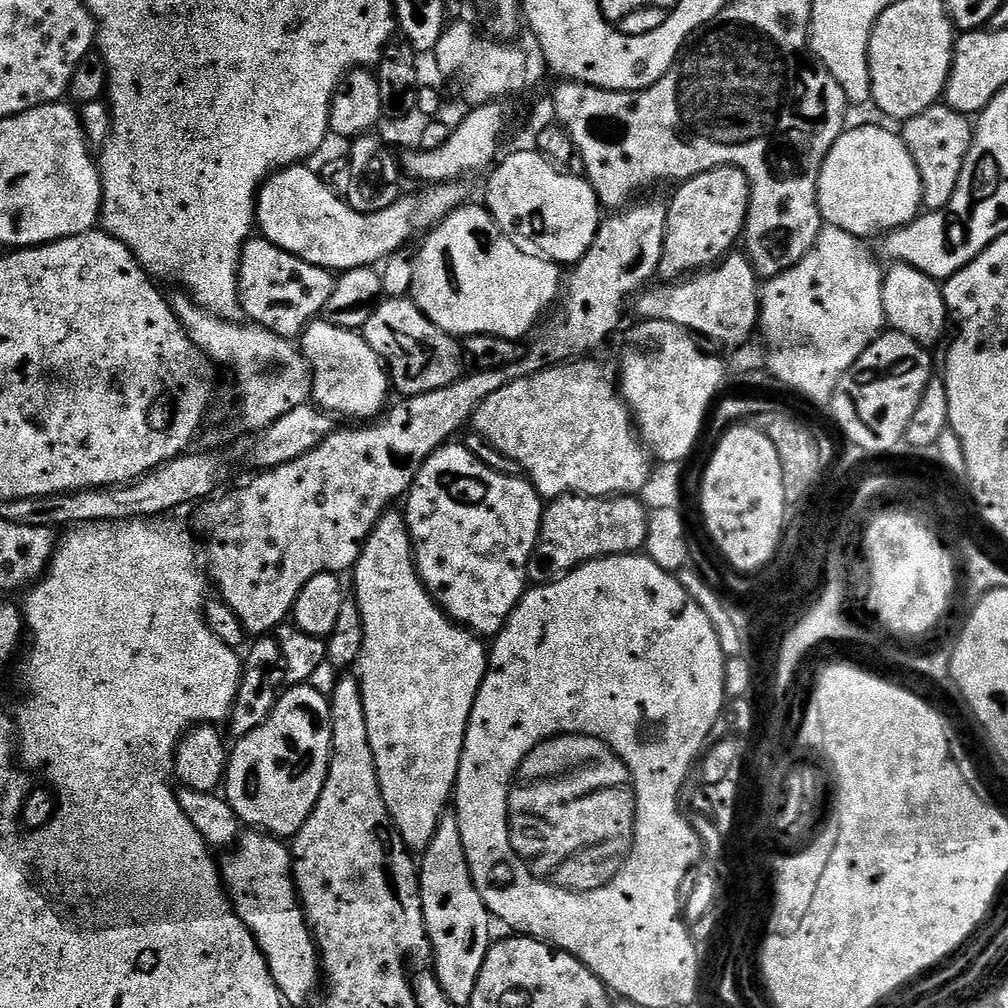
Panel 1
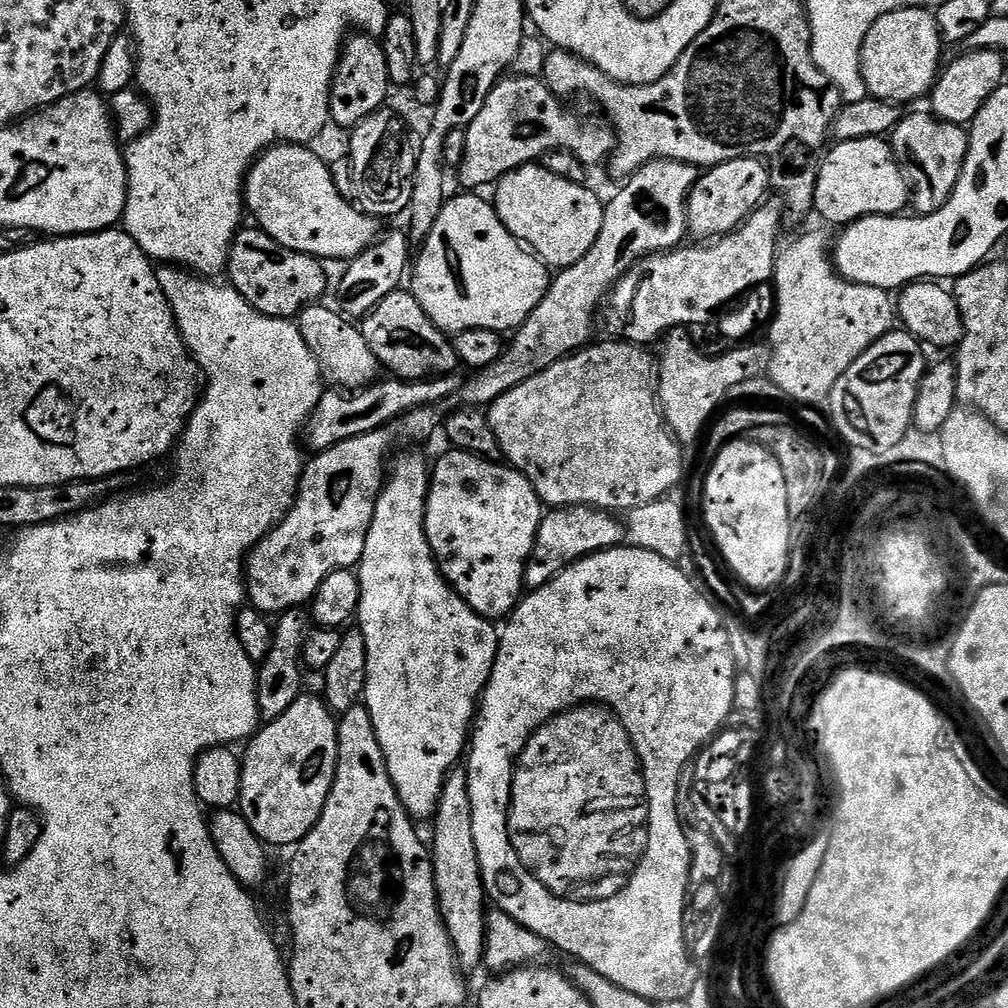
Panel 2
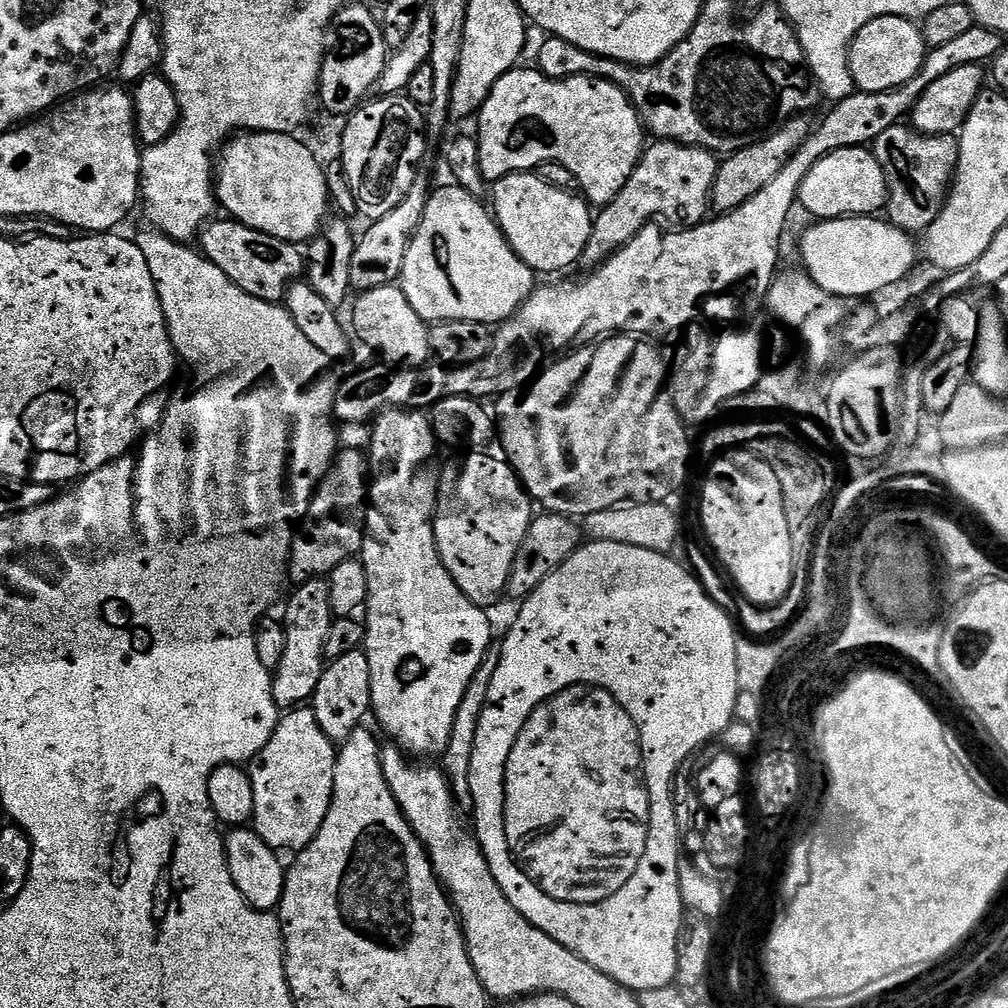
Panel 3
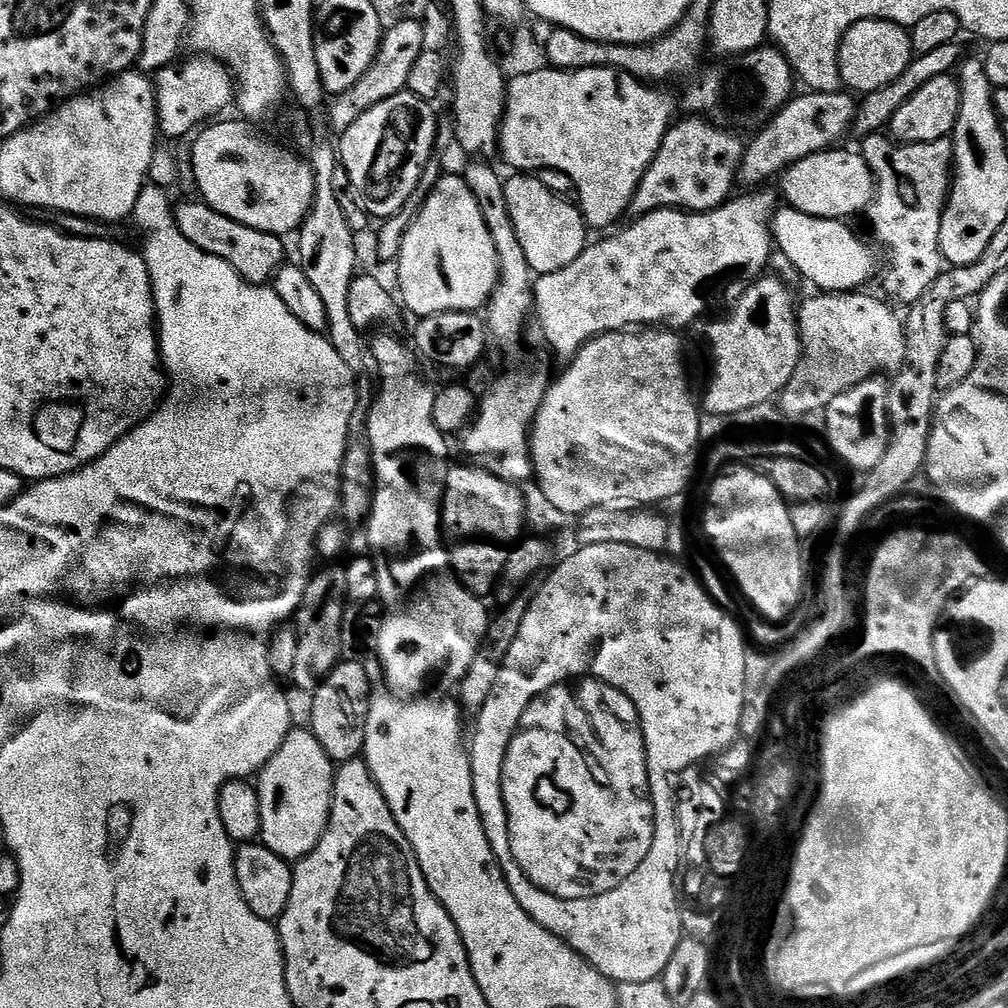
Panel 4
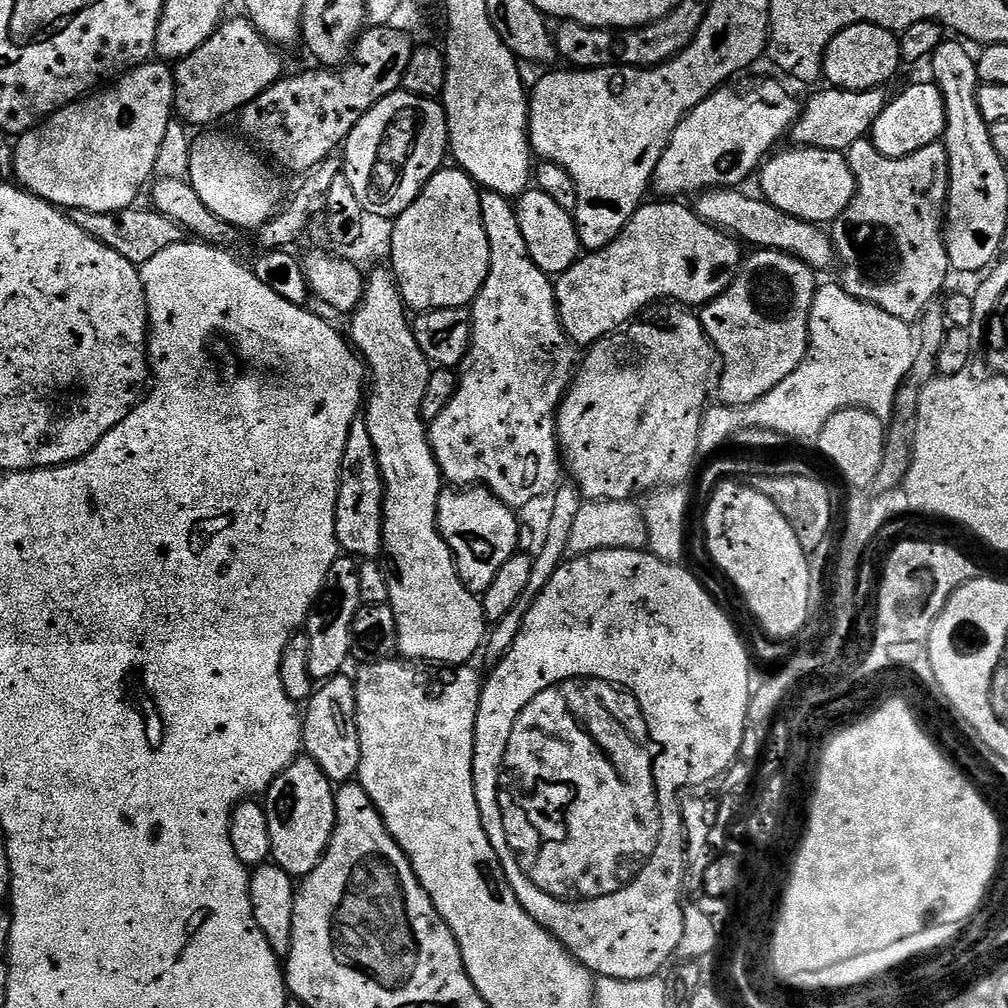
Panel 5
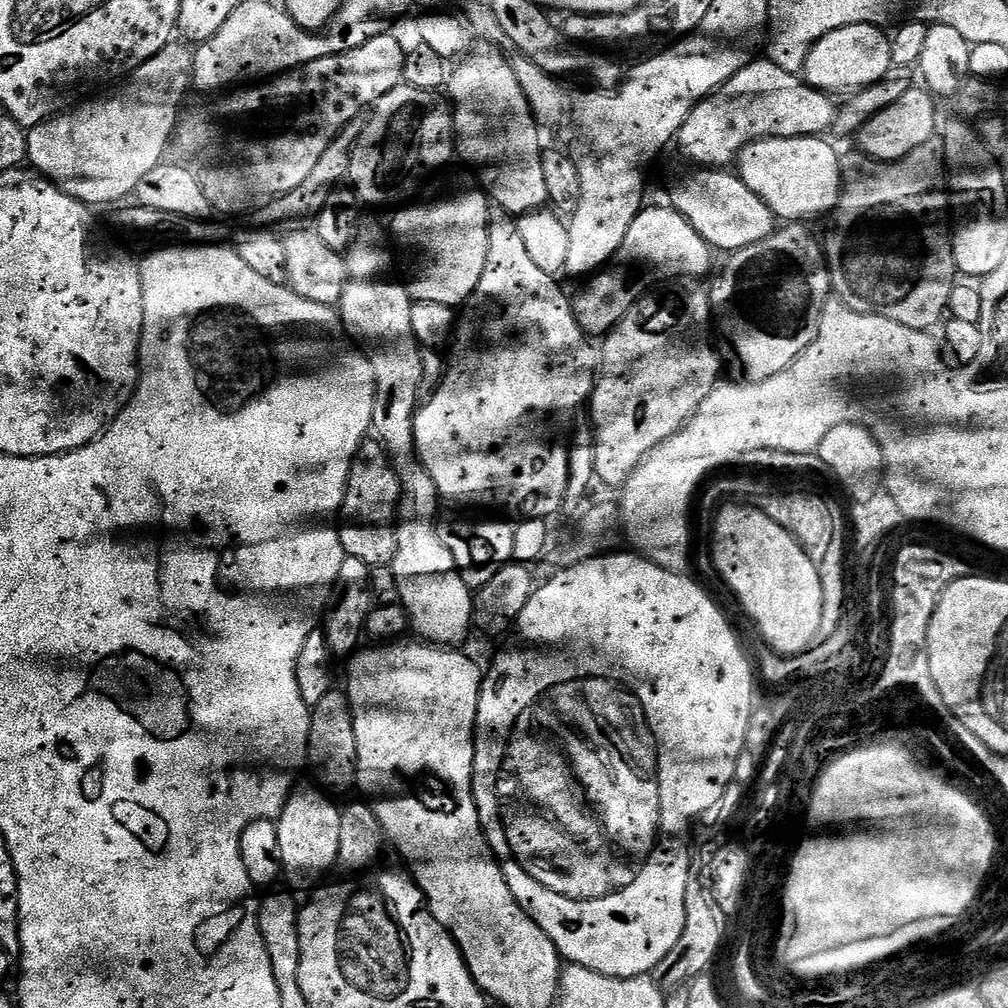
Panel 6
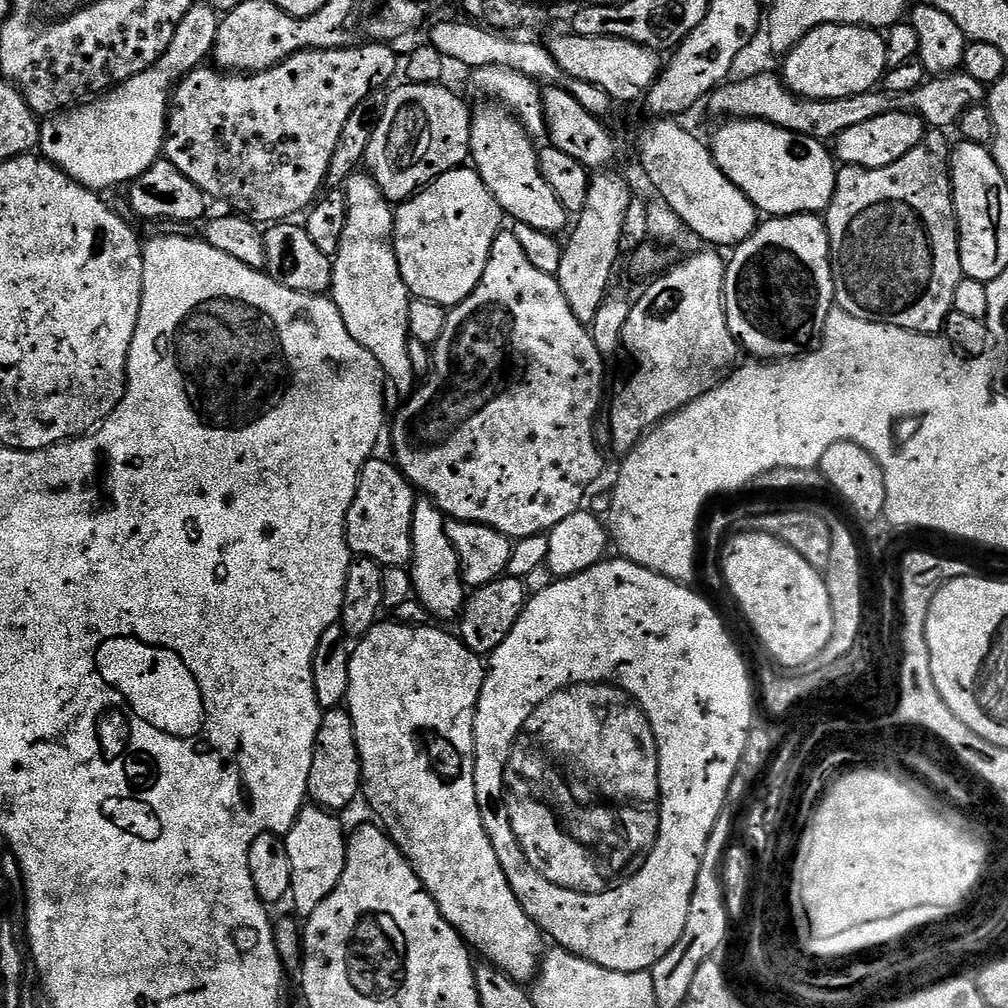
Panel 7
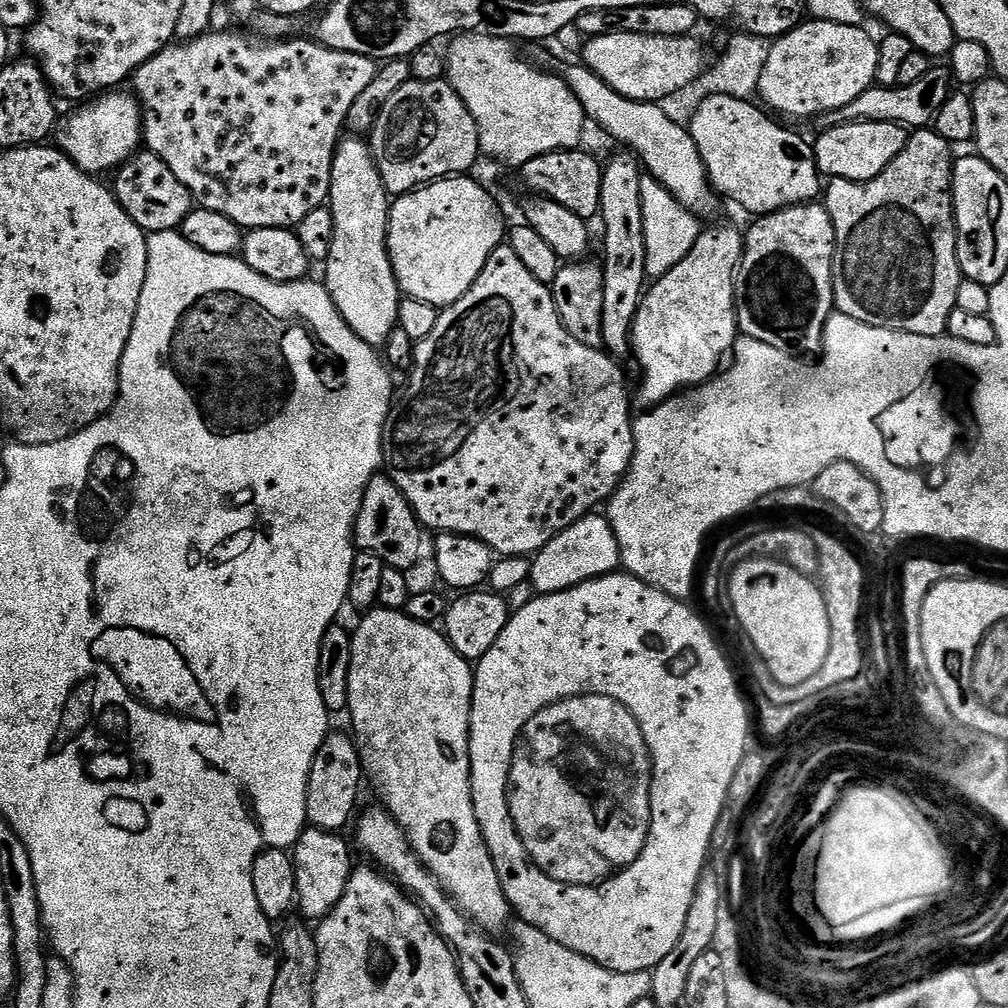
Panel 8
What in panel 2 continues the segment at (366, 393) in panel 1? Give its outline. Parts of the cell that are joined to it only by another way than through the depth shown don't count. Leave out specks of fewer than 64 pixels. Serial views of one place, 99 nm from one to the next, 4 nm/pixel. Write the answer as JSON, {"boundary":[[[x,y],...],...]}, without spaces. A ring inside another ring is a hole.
{"boundary":[[[320,302],[310,304],[300,313],[298,323],[302,338],[306,346],[310,346],[314,358],[320,364],[320,371],[324,373],[325,381],[329,385],[337,389],[359,388],[361,384],[371,381],[379,373],[376,371],[381,371],[382,365],[377,360],[374,350],[370,350],[359,327],[339,311],[331,312],[322,305]]]}

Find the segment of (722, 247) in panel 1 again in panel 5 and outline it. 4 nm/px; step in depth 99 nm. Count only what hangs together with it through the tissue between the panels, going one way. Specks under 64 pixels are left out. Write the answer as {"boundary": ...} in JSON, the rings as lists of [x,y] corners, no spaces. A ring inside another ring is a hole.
{"boundary":[[[824,86],[807,101],[803,101],[800,116],[790,131],[793,145],[821,148],[831,152],[847,153],[854,142],[865,139],[871,133],[878,114],[888,105],[890,92],[887,87],[871,88],[870,90],[842,90]]]}

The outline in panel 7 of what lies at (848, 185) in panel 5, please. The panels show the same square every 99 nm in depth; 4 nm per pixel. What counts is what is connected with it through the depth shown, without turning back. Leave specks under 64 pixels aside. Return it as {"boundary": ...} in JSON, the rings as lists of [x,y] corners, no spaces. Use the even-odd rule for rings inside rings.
{"boundary":[[[729,119],[710,139],[714,162],[765,217],[827,213],[836,189],[837,161],[829,145],[764,120]]]}

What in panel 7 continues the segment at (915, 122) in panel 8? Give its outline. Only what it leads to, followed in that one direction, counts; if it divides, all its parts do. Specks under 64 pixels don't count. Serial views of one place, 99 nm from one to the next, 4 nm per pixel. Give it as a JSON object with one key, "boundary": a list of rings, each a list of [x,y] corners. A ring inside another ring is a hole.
{"boundary":[[[963,70],[945,72],[925,79],[920,87],[895,95],[883,90],[873,90],[862,94],[850,94],[850,98],[830,98],[829,100],[806,100],[793,94],[775,71],[758,74],[757,77],[735,80],[721,84],[707,97],[708,112],[720,118],[741,120],[764,120],[779,128],[798,134],[806,134],[815,140],[835,141],[842,130],[851,130],[861,122],[870,122],[878,114],[887,112],[914,112],[921,116],[925,125],[932,130],[955,129],[966,110],[983,105],[986,100],[986,86],[970,78]]]}

